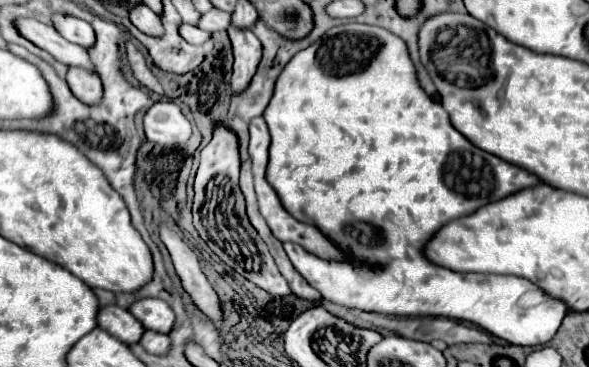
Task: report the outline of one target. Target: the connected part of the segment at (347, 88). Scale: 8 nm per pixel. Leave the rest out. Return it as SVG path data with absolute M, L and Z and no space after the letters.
M361 23L329 29L319 43L297 53L283 69L263 117L271 133L267 181L277 195L281 193L283 207L297 221L315 225L335 245L365 261L365 265L323 261L297 243L283 243L293 267L323 299L393 317L429 315L469 321L511 345L545 345L557 333L567 309L551 297L523 307L523 293L543 293L531 281L515 275L459 273L427 259L425 245L439 227L461 215L475 213L497 197L531 187L537 179L475 147L453 127L447 111L423 91L407 43L401 37L383 27Z

